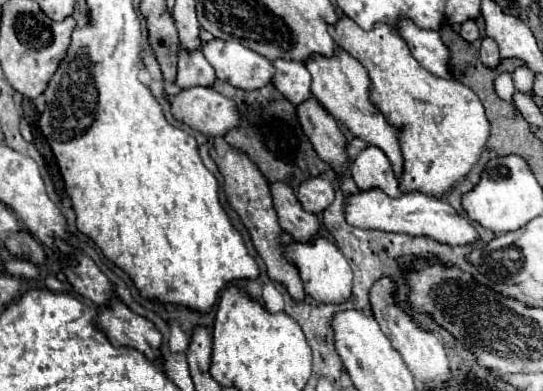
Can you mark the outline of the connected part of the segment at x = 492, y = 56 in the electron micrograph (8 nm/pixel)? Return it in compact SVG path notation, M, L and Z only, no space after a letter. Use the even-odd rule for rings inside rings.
M485 37L481 41L479 55L481 55L481 61L487 63L487 67L497 67L499 65L499 47L497 47L497 43L493 39Z

